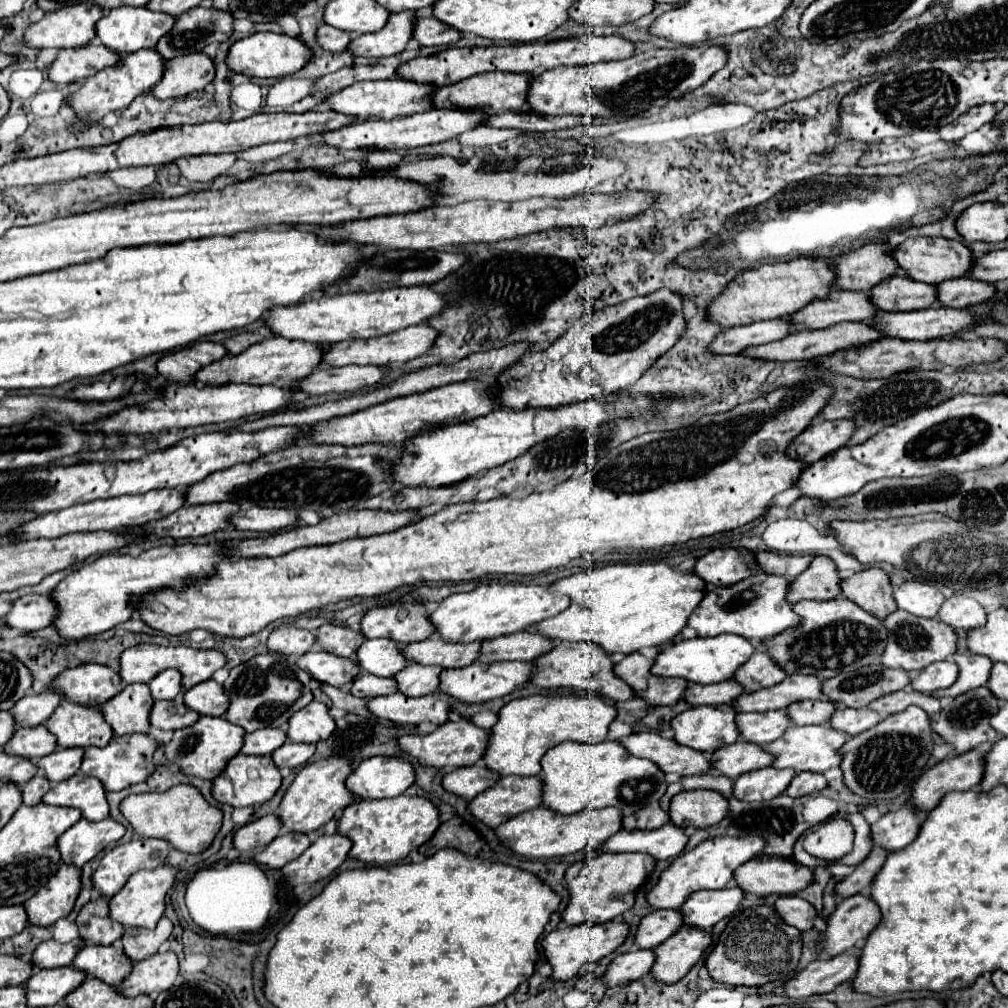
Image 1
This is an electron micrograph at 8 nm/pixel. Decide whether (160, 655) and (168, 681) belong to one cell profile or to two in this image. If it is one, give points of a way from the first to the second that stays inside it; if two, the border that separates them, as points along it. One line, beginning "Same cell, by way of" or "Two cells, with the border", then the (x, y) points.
Two cells, with the border (148, 684), (152, 681), (152, 678), (156, 677), (156, 674), (167, 669), (174, 669), (180, 671), (182, 686), (185, 691)

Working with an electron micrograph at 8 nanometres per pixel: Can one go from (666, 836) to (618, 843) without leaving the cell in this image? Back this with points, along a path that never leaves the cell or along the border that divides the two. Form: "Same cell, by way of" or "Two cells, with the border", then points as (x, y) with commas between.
Same cell, by way of (642, 842)

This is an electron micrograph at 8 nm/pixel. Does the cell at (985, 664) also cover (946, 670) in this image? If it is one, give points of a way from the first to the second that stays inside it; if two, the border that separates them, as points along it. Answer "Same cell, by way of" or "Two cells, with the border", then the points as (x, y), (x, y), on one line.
Two cells, with the border (932, 695), (936, 690), (948, 689), (954, 682), (957, 682), (959, 670), (951, 658)

